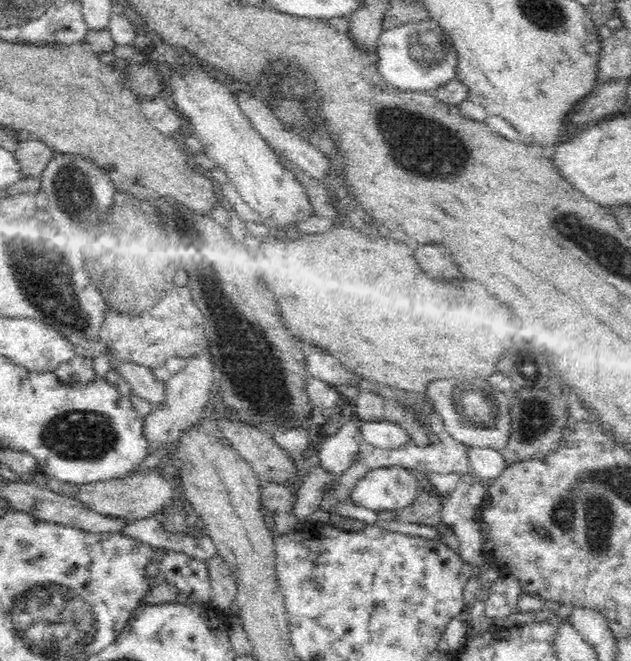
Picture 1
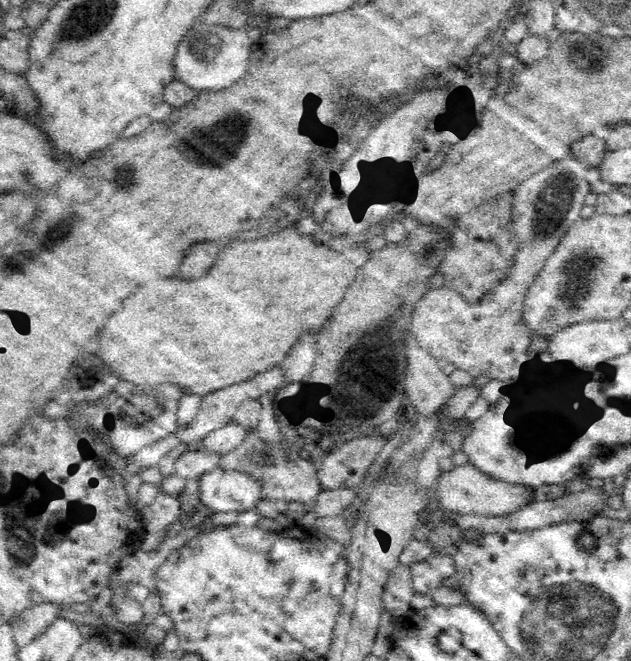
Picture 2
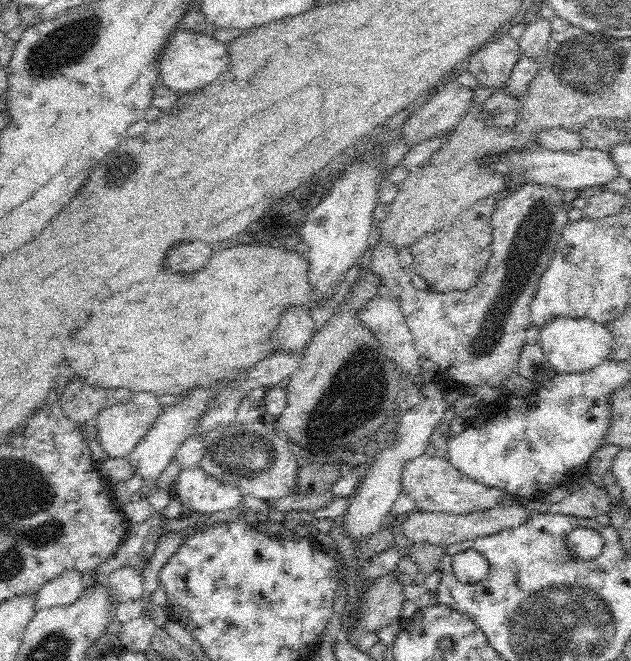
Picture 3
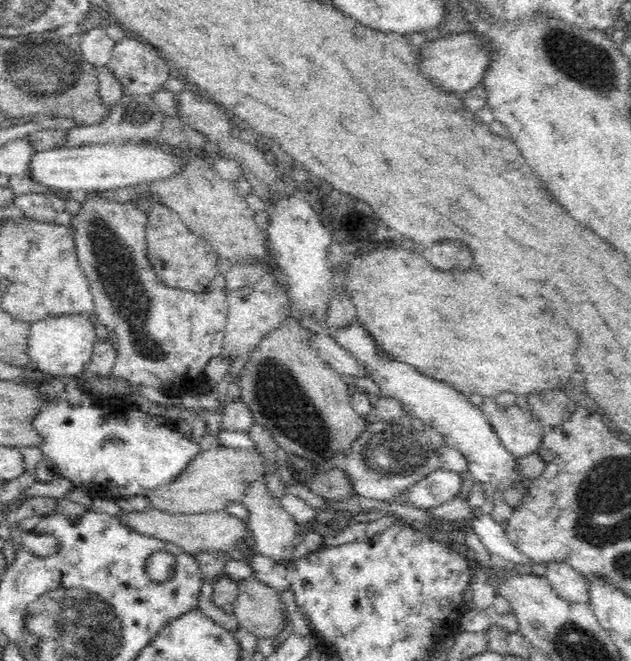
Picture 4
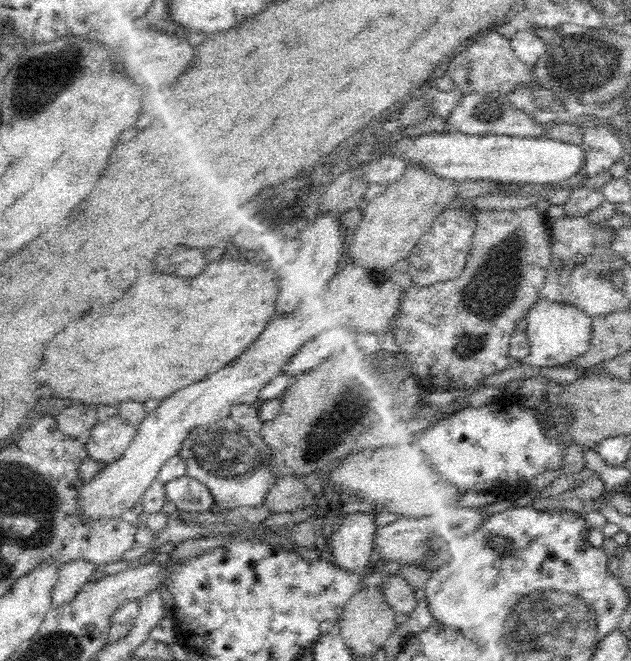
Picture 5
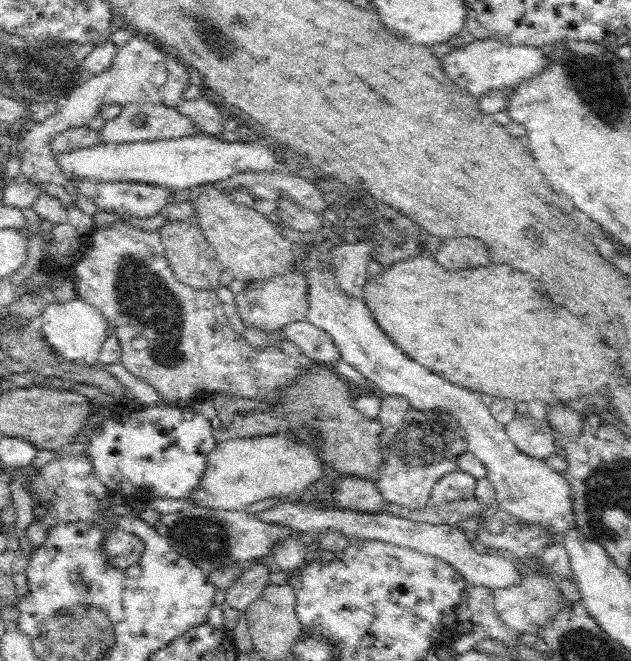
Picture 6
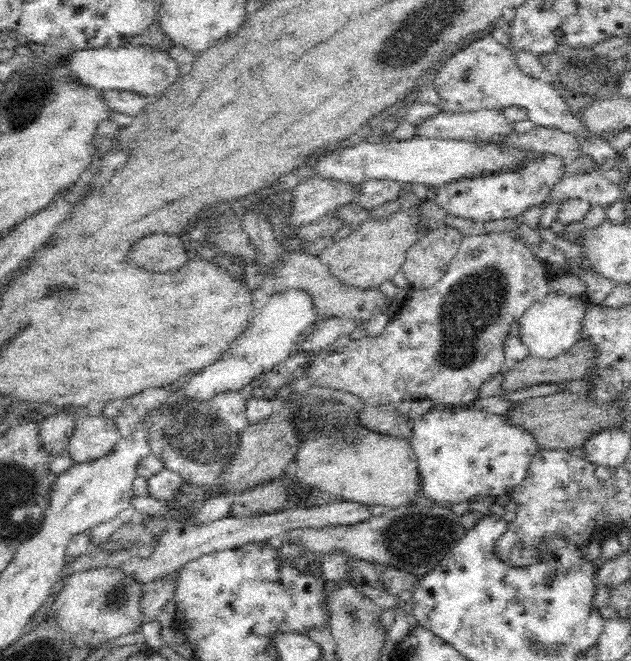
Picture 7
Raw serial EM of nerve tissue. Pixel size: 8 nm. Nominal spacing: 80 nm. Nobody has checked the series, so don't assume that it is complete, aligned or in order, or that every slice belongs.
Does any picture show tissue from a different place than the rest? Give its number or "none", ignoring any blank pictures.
none

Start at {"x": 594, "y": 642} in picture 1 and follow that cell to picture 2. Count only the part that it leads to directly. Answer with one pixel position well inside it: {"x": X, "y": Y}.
{"x": 34, "y": 622}

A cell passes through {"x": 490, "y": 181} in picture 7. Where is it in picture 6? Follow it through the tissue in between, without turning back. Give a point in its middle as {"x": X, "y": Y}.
{"x": 136, "y": 199}

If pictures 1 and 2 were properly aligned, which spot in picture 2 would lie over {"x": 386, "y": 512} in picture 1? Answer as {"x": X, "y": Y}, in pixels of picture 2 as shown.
{"x": 238, "y": 513}

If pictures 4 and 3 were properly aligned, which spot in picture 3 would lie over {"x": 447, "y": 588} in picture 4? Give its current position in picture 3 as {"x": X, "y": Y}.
{"x": 183, "y": 588}

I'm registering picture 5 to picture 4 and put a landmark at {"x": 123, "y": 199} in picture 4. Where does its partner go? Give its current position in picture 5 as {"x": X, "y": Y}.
{"x": 503, "y": 193}

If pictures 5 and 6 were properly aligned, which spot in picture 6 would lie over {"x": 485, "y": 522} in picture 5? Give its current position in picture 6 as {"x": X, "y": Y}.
{"x": 141, "y": 528}

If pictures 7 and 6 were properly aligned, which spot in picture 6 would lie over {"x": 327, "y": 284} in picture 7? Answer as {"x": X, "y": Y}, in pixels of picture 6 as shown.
{"x": 303, "y": 284}

